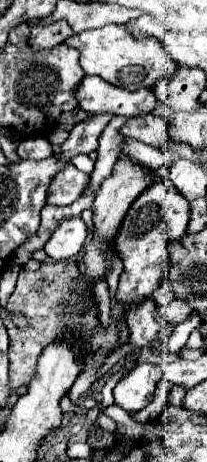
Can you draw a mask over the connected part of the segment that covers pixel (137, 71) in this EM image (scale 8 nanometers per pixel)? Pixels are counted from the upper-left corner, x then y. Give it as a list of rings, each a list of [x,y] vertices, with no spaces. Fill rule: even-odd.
[[[104,26],[96,30],[86,30],[74,34],[66,40],[72,48],[80,52],[80,64],[88,76],[100,76],[114,86],[122,86],[126,90],[140,90],[140,88],[154,88],[160,78],[168,78],[176,72],[176,62],[170,60],[162,44],[154,40],[154,36],[134,38],[126,26]]]

